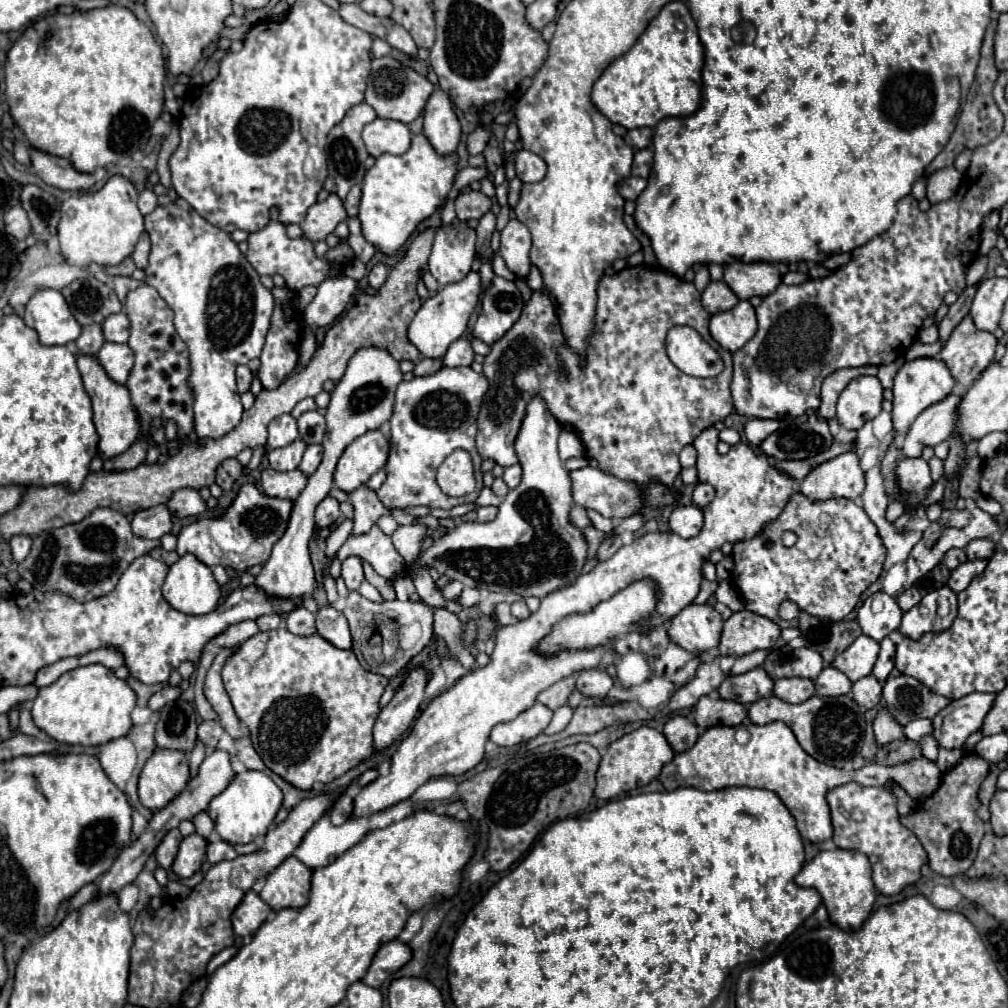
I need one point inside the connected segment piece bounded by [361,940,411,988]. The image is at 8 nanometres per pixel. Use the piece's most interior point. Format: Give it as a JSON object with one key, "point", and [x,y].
{"point":[393,955]}

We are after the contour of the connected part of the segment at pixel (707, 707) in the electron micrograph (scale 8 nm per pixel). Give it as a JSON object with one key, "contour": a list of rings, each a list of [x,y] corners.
{"contour":[[[703,696],[693,708],[693,718],[695,718],[695,724],[701,728],[709,728],[715,724],[737,726],[747,718],[747,710],[745,706],[733,700]]]}

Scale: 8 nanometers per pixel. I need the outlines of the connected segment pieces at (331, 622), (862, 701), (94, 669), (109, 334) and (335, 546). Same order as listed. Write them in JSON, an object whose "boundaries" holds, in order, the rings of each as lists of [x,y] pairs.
{"boundaries":[[[[325,606],[317,612],[317,634],[337,648],[351,648],[351,634],[343,612]]],[[[873,674],[853,682],[853,698],[859,706],[865,708],[875,708],[881,702],[881,682],[877,678],[873,678]]],[[[89,664],[65,672],[47,688],[39,688],[31,714],[37,728],[47,732],[57,742],[101,746],[129,734],[133,726],[131,710],[135,708],[135,702],[137,694],[133,688],[125,680],[117,678],[113,670],[101,664]]],[[[125,312],[113,314],[103,322],[103,332],[107,342],[127,342],[129,340],[129,318]]],[[[343,520],[343,524],[337,526],[337,530],[327,540],[327,556],[335,556],[335,552],[345,544],[353,530],[353,520]]]]}

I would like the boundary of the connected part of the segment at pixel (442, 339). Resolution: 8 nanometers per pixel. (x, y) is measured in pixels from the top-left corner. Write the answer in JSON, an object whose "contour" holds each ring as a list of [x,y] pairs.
{"contour":[[[469,272],[467,278],[457,284],[447,284],[443,290],[439,290],[435,296],[421,304],[421,308],[417,310],[415,318],[409,324],[409,340],[425,358],[443,358],[449,344],[463,336],[467,320],[479,302],[479,294],[481,294],[479,272]]]}

